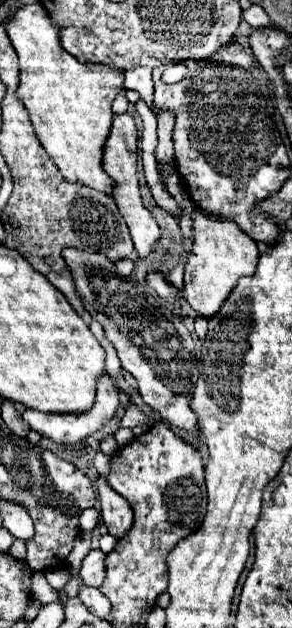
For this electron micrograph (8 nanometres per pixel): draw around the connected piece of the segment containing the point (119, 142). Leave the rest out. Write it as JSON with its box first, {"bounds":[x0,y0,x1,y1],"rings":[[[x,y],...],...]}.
{"bounds":[102,113,160,259],"rings":[[[122,113],[122,115],[114,115],[114,123],[106,141],[106,151],[104,151],[104,159],[102,159],[102,167],[104,171],[116,181],[116,189],[114,189],[114,201],[122,213],[122,217],[128,223],[134,247],[140,255],[140,259],[146,259],[154,247],[160,241],[160,225],[156,223],[154,215],[144,207],[140,191],[138,191],[138,177],[136,177],[136,165],[138,165],[138,131],[136,125],[132,121],[130,113]]]}

